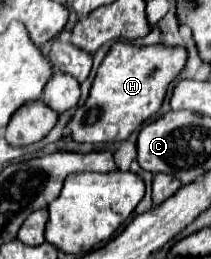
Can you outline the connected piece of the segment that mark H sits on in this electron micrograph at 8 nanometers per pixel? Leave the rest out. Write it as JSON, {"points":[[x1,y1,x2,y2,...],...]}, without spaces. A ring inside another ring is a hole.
{"points":[[116,42,102,60,86,102,76,108,68,122,70,138,74,142,110,144,126,140,136,128,150,120,162,106,168,84,180,74,186,64,184,48,134,46,128,42]]}

